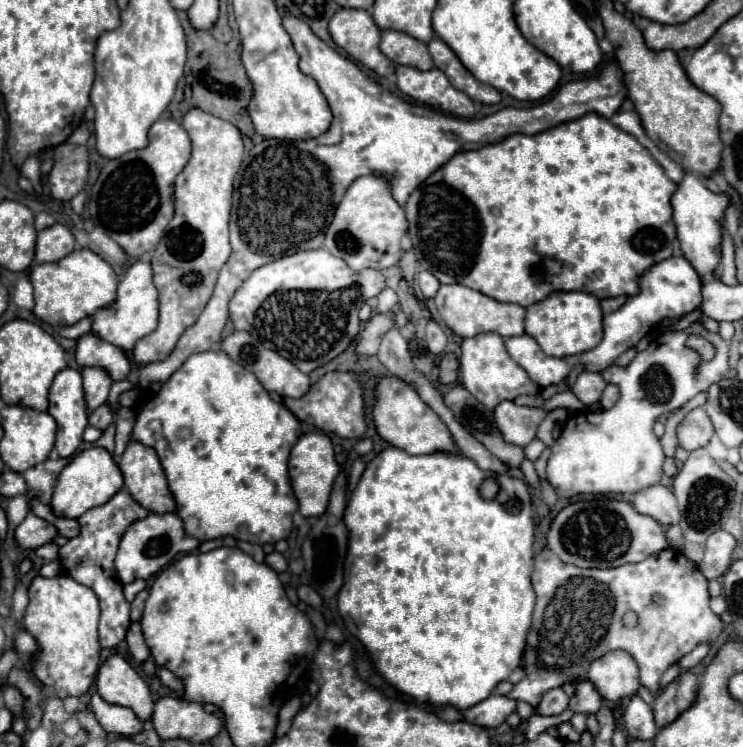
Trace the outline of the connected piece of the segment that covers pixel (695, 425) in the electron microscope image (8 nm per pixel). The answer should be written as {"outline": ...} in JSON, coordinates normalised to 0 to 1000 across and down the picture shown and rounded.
{"outline":[[[937,546],[923,554],[918,568],[913,570],[913,592],[921,602],[937,602],[956,592],[961,584],[958,565],[953,554],[948,554],[948,546]]]}

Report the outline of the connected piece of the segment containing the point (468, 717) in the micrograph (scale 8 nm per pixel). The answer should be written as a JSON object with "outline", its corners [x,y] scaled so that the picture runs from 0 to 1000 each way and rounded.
{"outline":[[[662,929],[654,937],[649,937],[646,942],[624,950],[622,959],[624,959],[627,967],[635,967],[635,969],[643,969],[643,972],[651,972],[651,975],[668,975],[692,950],[694,950],[694,937],[689,937],[684,932]]]}

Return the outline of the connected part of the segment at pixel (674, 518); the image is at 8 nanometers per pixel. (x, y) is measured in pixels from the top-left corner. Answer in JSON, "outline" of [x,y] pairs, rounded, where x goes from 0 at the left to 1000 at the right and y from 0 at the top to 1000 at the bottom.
{"outline":[[[891,648],[856,659],[848,672],[856,675],[856,683],[861,688],[883,693],[883,699],[888,699],[891,704],[904,704],[915,699],[915,683],[910,677],[910,664],[904,661],[902,653]]]}

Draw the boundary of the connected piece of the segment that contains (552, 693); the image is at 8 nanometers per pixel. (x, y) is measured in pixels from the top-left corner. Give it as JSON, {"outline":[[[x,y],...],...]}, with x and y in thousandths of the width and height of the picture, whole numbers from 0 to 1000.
{"outline":[[[746,921],[729,929],[729,937],[721,945],[721,956],[727,959],[751,959],[764,948],[764,932],[756,921]]]}

